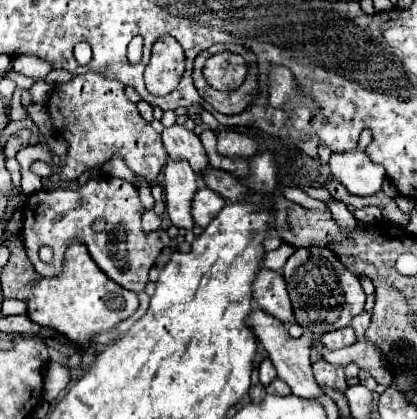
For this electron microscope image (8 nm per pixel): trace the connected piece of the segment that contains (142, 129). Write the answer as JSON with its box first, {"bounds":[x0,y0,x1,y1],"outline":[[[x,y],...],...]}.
{"bounds":[48,71,168,183],"outline":[[[88,71],[52,91],[48,99],[48,111],[54,129],[70,147],[66,155],[66,167],[60,173],[62,179],[78,179],[88,167],[102,167],[112,155],[122,155],[126,165],[140,179],[150,183],[158,179],[162,163],[166,163],[168,157],[160,141],[162,137],[144,121],[136,105],[132,105],[124,95],[124,89],[124,83],[106,79],[98,71]]]}

